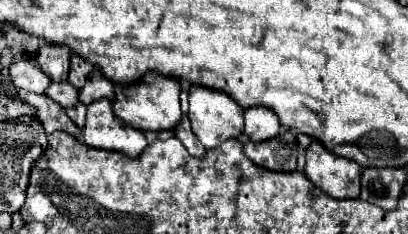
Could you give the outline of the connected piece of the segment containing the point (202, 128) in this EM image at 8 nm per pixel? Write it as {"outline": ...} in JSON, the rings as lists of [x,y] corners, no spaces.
{"outline":[[[190,86],[188,118],[192,132],[206,148],[216,148],[244,130],[244,108],[220,90]]]}

